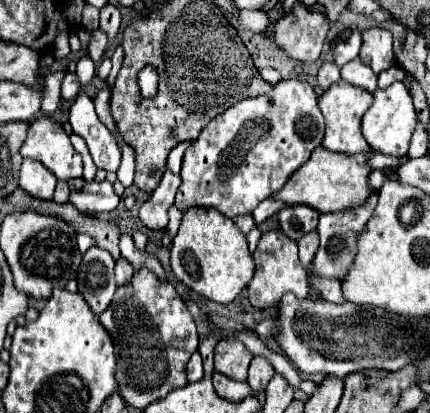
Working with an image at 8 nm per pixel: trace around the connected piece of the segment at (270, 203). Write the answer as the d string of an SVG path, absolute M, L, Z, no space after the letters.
M268 196L268 198L266 198L264 202L260 202L260 206L252 212L252 216L254 216L256 224L260 224L260 222L264 222L266 218L274 216L276 212L280 212L280 210L282 210L282 206L284 206L284 202L276 200L274 196Z

